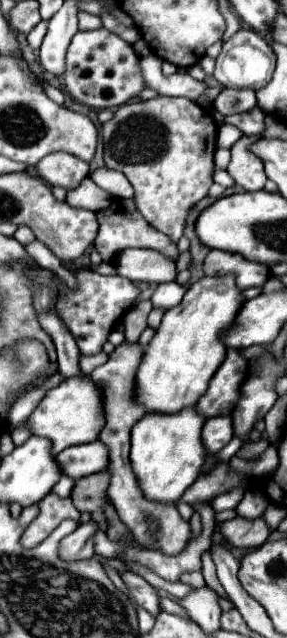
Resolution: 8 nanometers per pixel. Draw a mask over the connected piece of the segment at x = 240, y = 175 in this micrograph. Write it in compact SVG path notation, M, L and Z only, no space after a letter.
M244 135L230 149L232 159L230 159L230 165L228 165L228 173L246 191L260 191L266 183L266 173L264 173L264 167L262 167L262 159L258 159L258 155L254 155L250 151L250 145L258 139L260 139L260 135Z

